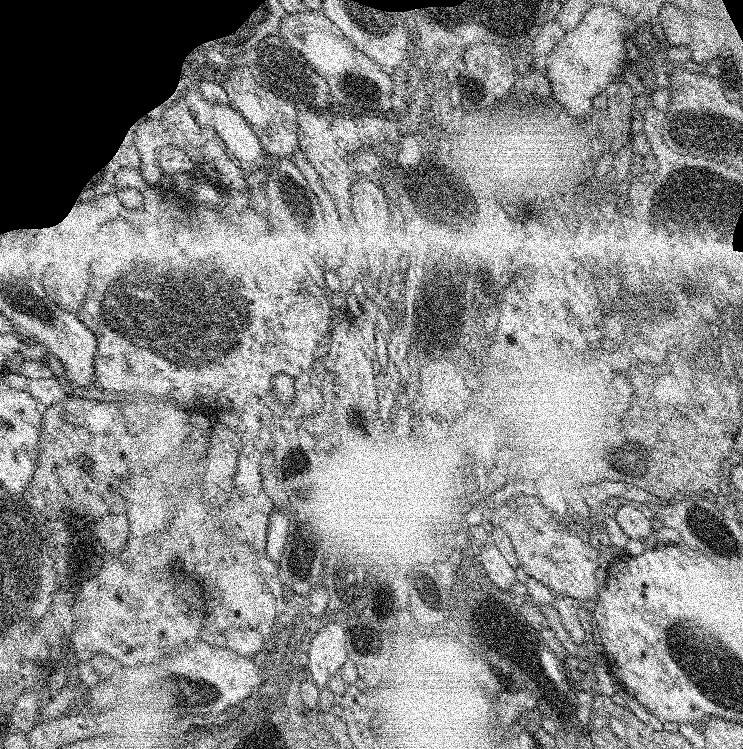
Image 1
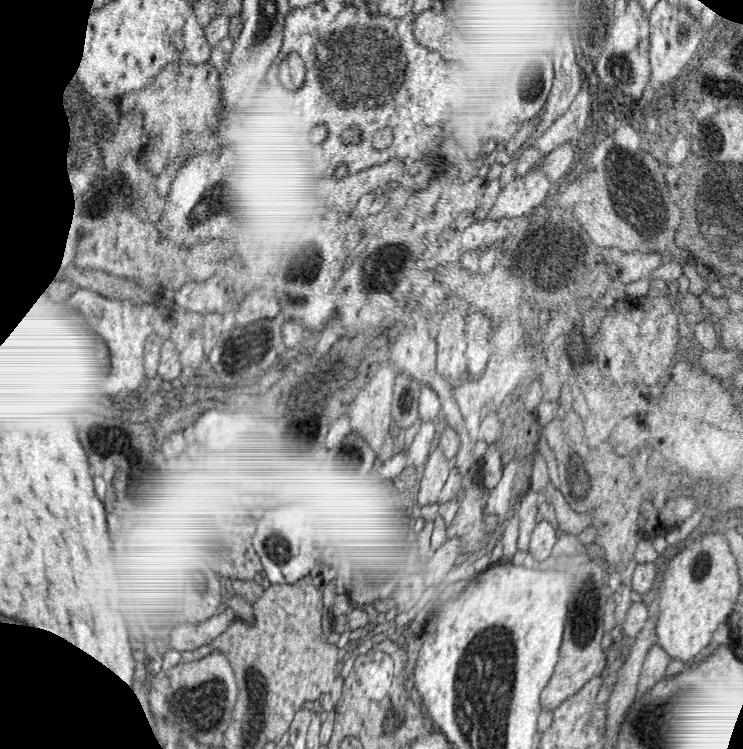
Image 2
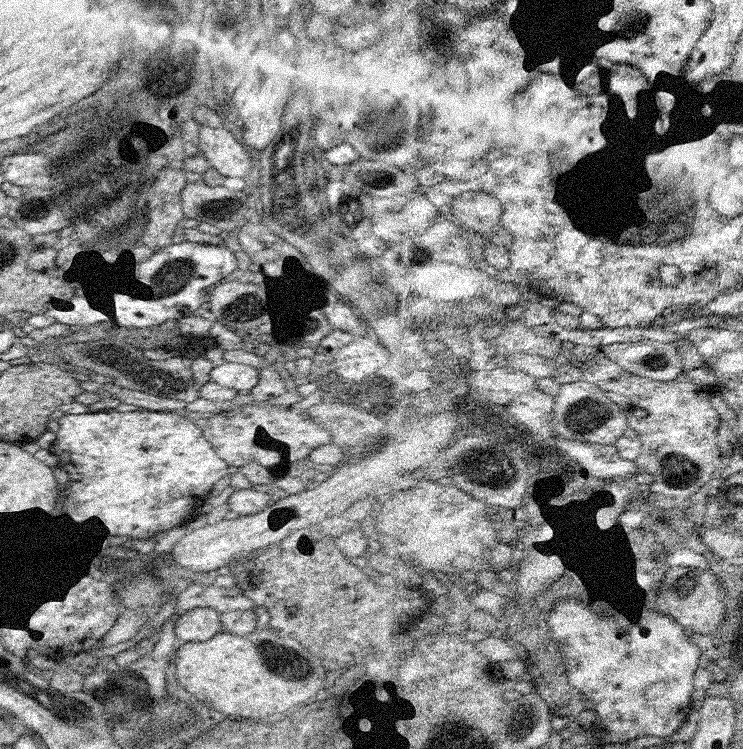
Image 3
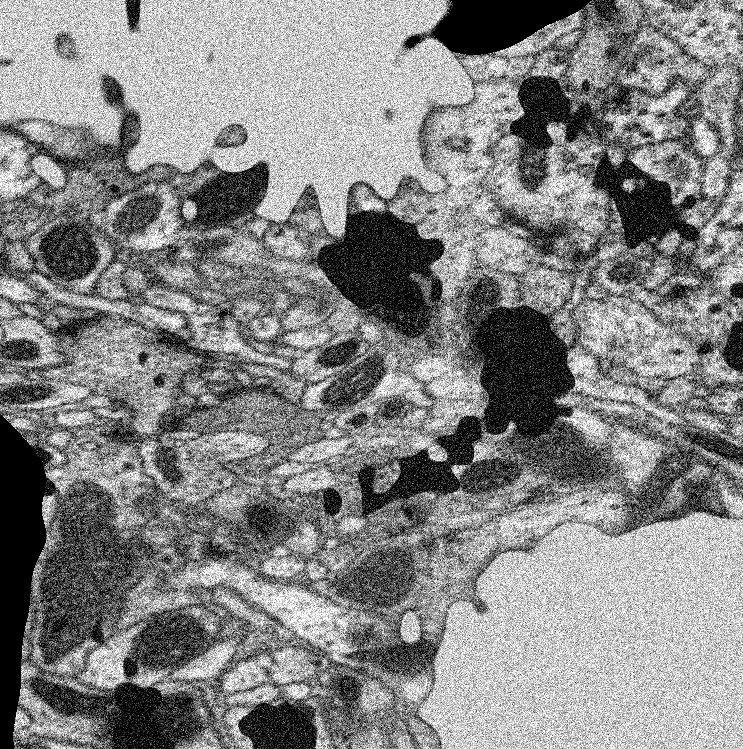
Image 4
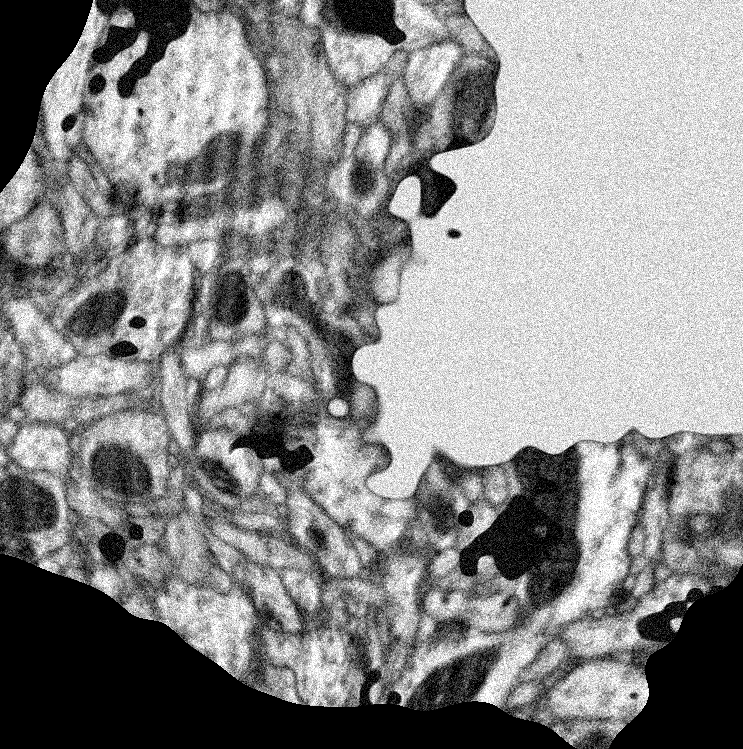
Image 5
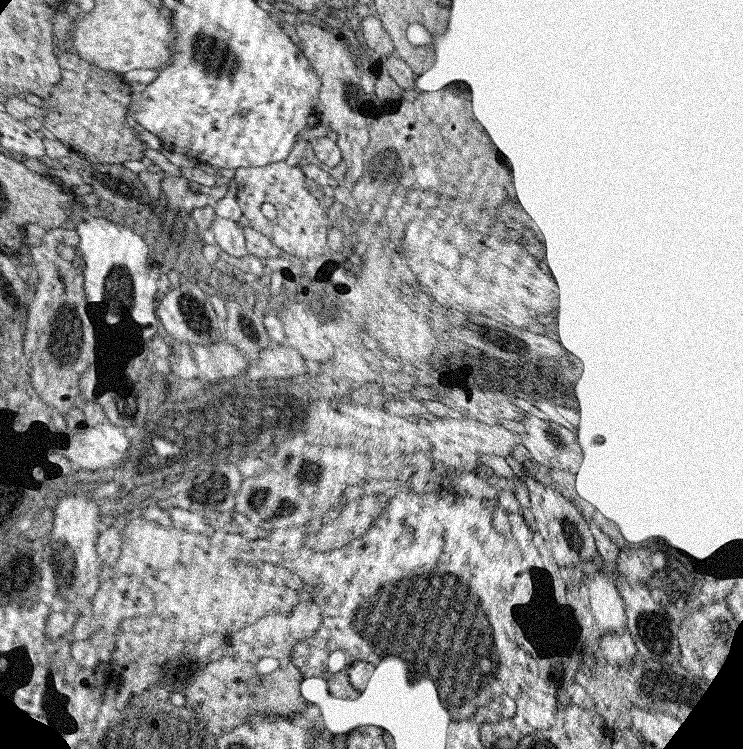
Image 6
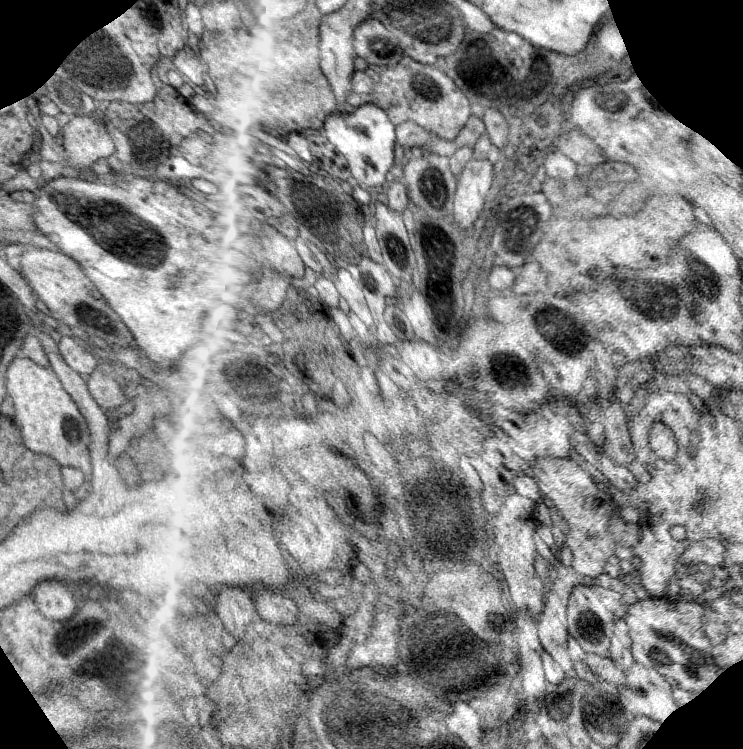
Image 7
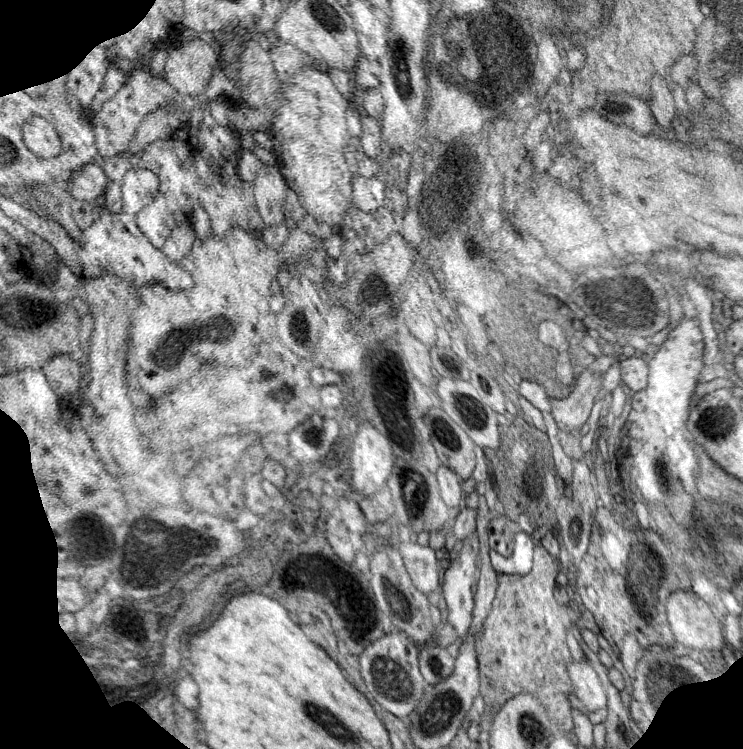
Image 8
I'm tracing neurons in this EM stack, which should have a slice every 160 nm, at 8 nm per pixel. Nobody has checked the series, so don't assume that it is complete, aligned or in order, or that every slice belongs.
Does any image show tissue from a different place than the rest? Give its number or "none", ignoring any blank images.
5

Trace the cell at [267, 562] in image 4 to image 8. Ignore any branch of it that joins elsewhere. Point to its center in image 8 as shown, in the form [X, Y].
[634, 372]

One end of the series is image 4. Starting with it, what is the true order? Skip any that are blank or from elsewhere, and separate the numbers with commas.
4, 8, 7, 2, 1, 6, 3

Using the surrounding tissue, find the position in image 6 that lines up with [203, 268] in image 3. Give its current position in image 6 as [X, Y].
[139, 313]

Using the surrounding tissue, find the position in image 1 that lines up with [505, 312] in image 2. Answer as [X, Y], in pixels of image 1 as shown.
[444, 401]

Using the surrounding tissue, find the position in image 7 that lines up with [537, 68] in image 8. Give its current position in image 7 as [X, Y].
[405, 648]

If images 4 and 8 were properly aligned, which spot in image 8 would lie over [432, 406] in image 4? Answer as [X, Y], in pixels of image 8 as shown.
[433, 321]

